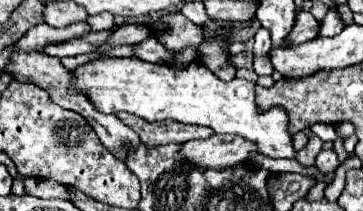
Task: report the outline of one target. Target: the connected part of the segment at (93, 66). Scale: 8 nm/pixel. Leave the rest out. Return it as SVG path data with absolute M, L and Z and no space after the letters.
M100 58L96 62L88 62L74 70L74 86L82 90L92 104L104 114L130 112L148 122L156 120L176 120L182 124L200 124L208 126L218 134L236 134L258 146L258 152L270 158L296 158L296 150L292 146L292 134L288 130L288 114L282 108L270 108L262 112L256 104L254 84L244 78L234 78L230 82L222 82L214 72L206 70L200 62L192 62L190 66L170 66L170 64L150 64L140 58Z

